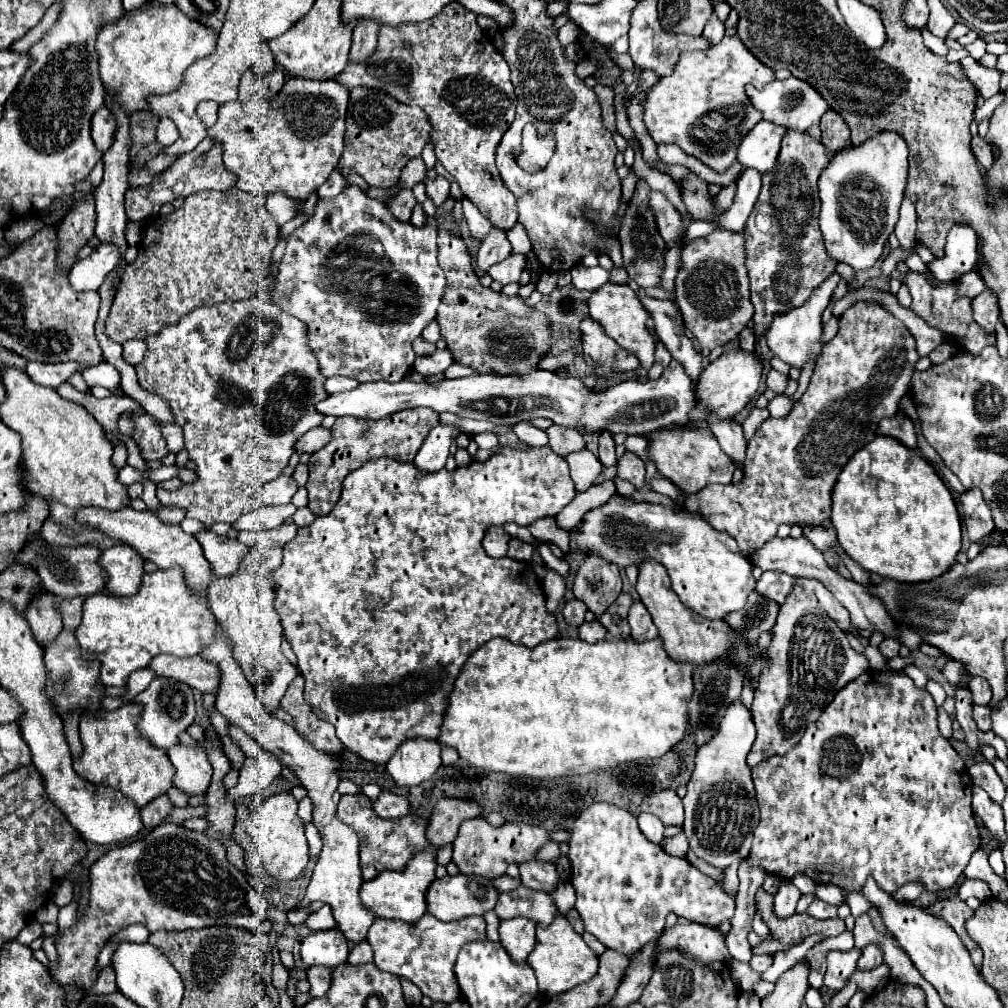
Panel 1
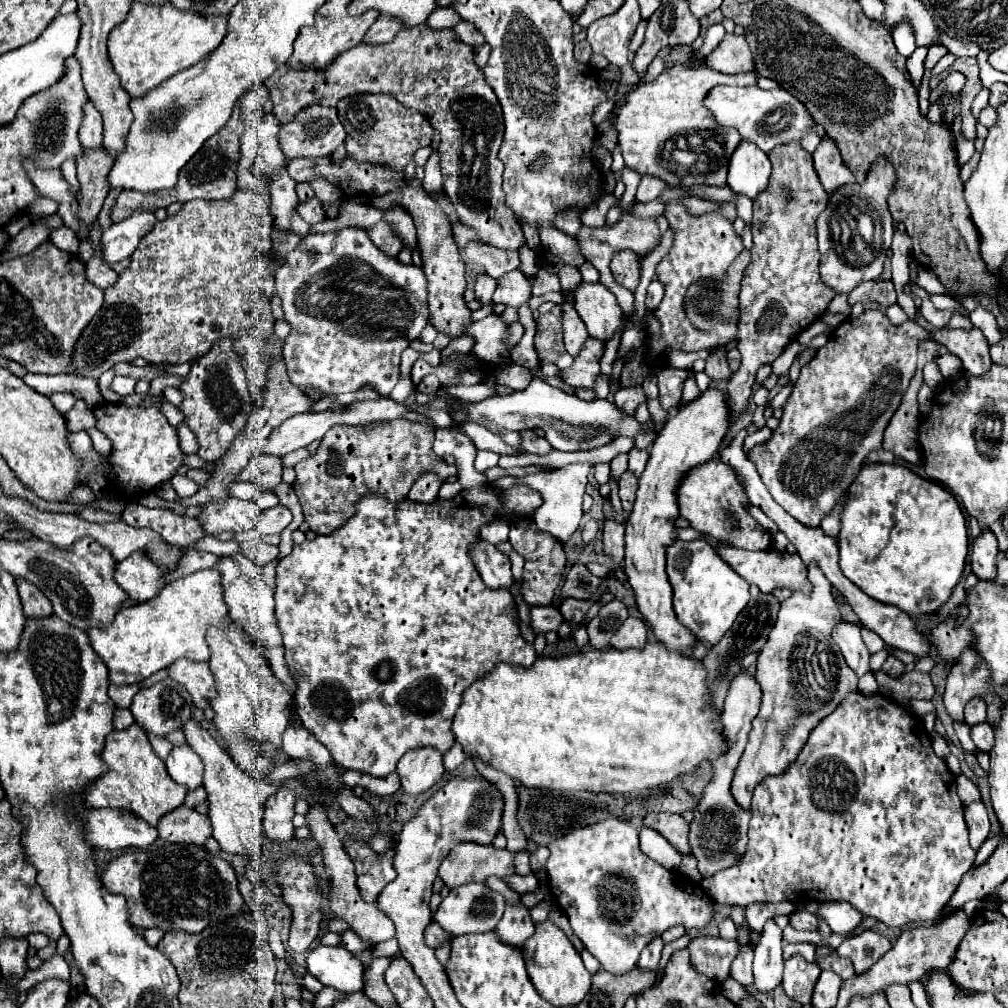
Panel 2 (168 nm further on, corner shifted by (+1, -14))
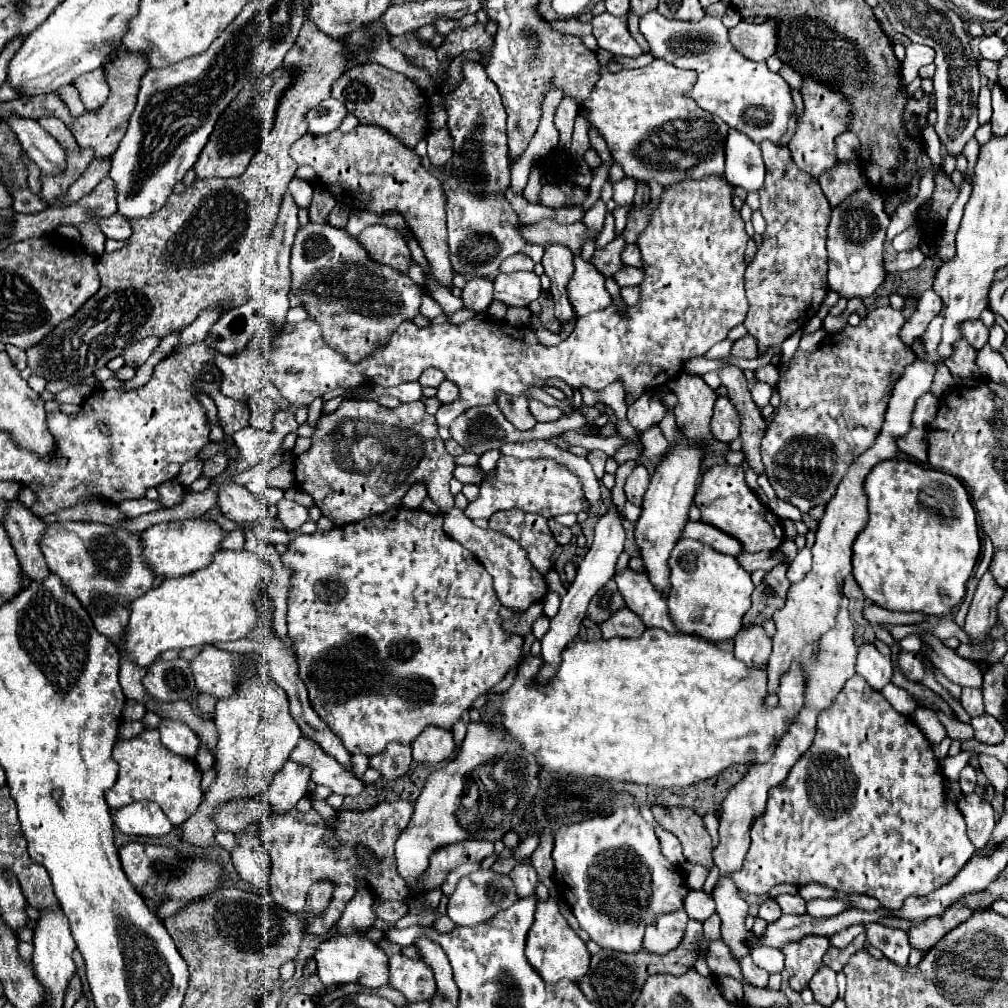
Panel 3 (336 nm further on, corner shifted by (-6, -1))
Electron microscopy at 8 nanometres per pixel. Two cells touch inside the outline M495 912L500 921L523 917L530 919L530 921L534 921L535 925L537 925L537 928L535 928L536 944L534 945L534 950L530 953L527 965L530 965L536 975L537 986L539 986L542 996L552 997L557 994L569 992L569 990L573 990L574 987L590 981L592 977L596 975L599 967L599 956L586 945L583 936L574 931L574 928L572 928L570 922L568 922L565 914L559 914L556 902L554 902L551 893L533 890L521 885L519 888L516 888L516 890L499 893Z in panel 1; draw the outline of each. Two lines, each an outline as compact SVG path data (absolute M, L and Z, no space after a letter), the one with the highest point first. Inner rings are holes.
M524 885L510 892L499 893L495 912L500 921L523 917L544 928L550 927L559 914L551 893L526 888Z
M557 914L550 927L535 928L536 944L530 953L529 962L537 978L542 996L552 997L573 990L596 975L599 956L584 942L583 936L574 931L565 914Z

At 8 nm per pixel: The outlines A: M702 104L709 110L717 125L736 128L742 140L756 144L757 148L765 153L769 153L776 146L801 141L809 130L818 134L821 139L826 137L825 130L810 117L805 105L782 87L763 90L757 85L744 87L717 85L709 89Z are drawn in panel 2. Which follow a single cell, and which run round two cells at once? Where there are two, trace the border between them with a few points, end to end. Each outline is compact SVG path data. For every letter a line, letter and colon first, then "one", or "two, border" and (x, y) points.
A: one

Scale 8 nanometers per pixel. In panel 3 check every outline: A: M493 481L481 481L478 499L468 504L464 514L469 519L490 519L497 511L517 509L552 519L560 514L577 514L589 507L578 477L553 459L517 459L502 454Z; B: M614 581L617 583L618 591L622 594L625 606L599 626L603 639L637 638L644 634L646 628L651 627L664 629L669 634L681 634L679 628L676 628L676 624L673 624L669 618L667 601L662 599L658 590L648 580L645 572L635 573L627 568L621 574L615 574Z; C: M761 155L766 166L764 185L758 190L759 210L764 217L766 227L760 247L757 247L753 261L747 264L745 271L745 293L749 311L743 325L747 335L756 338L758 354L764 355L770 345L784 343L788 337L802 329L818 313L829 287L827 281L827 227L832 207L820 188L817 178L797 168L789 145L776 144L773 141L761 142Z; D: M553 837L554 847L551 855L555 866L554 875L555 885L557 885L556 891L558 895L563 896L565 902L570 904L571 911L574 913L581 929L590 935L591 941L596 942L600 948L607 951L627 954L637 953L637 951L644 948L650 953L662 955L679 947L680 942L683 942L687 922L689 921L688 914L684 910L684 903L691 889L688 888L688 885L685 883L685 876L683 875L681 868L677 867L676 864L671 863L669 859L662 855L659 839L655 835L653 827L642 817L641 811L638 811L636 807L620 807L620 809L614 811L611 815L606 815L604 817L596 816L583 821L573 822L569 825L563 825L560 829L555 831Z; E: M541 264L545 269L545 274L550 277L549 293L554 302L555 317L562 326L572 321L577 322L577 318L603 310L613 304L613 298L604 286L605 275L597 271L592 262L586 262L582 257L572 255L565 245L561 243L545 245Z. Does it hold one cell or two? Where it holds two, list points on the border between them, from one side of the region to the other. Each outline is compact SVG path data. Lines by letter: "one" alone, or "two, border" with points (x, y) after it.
A: one
B: two, border (625, 607), (633, 610), (646, 627)
C: one
D: two, border (683, 909), (661, 914), (653, 919), (644, 928), (643, 947)
E: two, border (575, 256), (572, 260), (574, 269), (567, 284), (567, 293), (571, 307), (577, 317)

